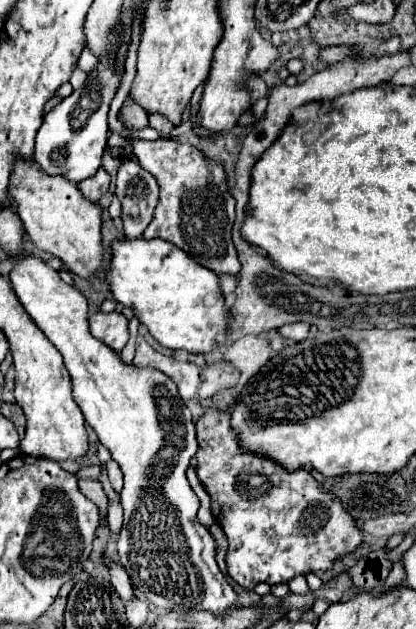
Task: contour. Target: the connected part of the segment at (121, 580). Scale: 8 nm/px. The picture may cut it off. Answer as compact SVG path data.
M105 557L105 565L111 569L111 583L113 583L117 595L119 595L125 603L135 601L137 595L135 595L135 589L133 589L133 585L131 585L131 581L129 581L127 571L125 571L121 565L113 563L109 557Z

